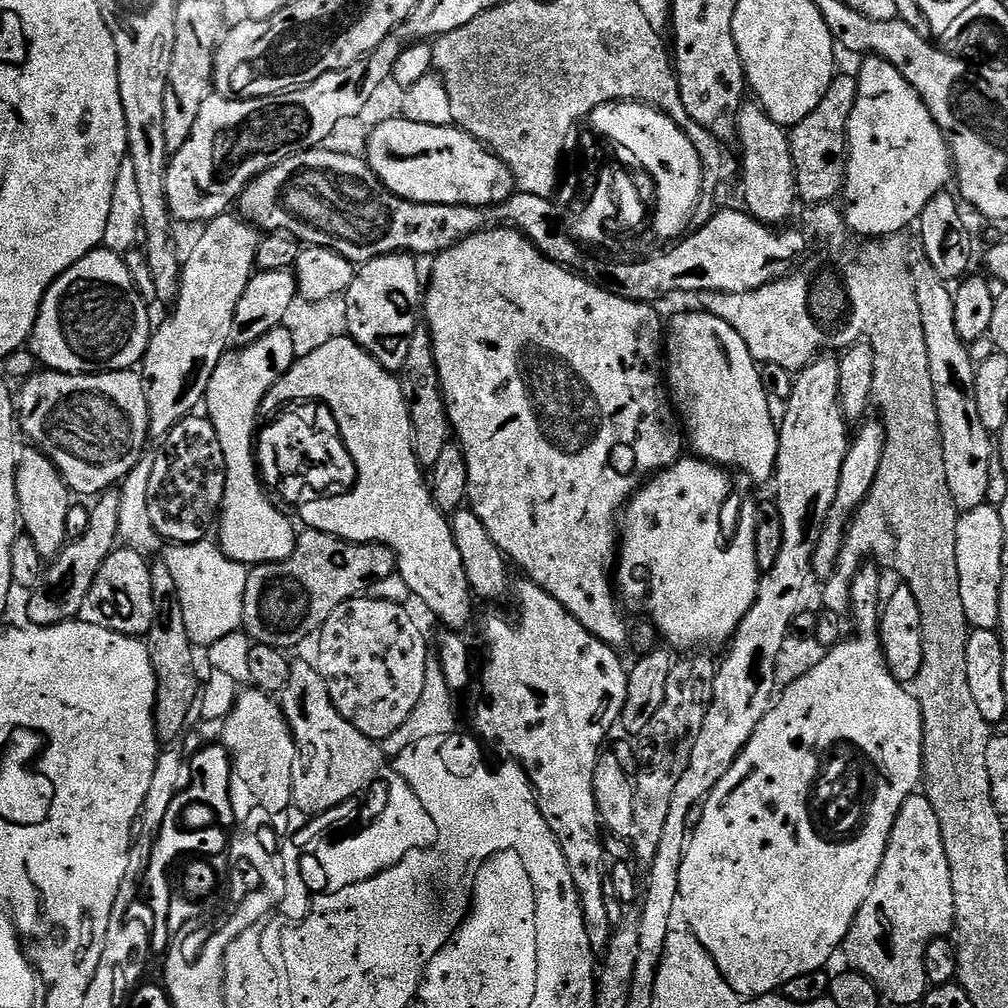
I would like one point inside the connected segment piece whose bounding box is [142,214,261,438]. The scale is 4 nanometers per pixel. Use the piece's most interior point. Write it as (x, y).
(182, 355)

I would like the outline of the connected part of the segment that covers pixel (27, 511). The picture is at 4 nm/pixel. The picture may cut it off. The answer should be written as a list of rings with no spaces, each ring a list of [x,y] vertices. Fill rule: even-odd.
[[[35,447],[21,451],[16,465],[16,493],[20,503],[20,519],[26,535],[32,539],[38,554],[46,558],[60,555],[64,545],[69,543],[66,518],[74,505],[74,496],[56,463]]]

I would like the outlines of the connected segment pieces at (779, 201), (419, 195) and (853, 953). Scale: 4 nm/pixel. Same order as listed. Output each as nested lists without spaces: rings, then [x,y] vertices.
[[[745,102],[736,116],[736,134],[738,145],[744,151],[744,200],[748,203],[747,213],[765,225],[783,225],[783,220],[798,205],[789,133],[781,125],[775,124],[759,103]]]
[[[399,119],[384,120],[373,130],[366,153],[372,173],[393,194],[419,204],[465,204],[471,208],[501,204],[512,196],[511,170],[469,132]]]
[[[914,794],[910,798],[906,798],[906,802],[902,806],[902,810],[898,814],[898,818],[894,822],[894,830],[890,834],[890,842],[886,846],[886,854],[882,858],[882,866],[880,872],[874,878],[874,886],[870,886],[870,894],[866,898],[866,902],[862,902],[862,906],[858,910],[858,914],[852,923],[852,929],[848,931],[847,938],[844,939],[842,945],[843,955],[848,955],[848,960],[855,971],[860,972],[866,978],[872,980],[873,985],[877,988],[881,997],[885,1001],[888,1000],[892,1004],[915,1004],[919,1005],[927,996],[930,985],[926,978],[926,966],[924,965],[924,951],[932,945],[932,941],[943,937],[953,931],[956,922],[956,911],[954,910],[954,886],[950,878],[950,862],[946,858],[946,846],[942,838],[942,830],[938,822],[938,814],[934,814],[934,806],[928,801],[927,795]]]

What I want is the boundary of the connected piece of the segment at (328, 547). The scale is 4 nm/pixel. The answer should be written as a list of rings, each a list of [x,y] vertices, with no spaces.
[[[301,531],[296,537],[290,558],[273,564],[258,564],[249,571],[244,591],[243,631],[258,644],[281,650],[296,648],[303,640],[308,640],[311,636],[313,639],[326,618],[330,618],[330,614],[338,610],[342,602],[365,595],[372,585],[397,575],[397,572],[396,556],[384,544],[352,544],[325,532]]]

